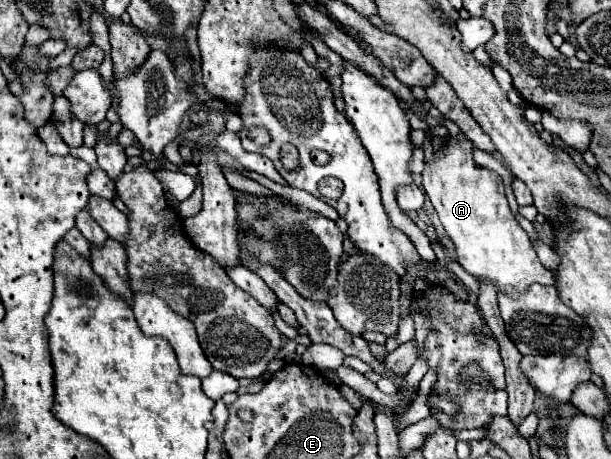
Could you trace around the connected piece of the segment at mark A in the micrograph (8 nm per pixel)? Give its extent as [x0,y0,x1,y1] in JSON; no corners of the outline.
[422,137,554,299]

